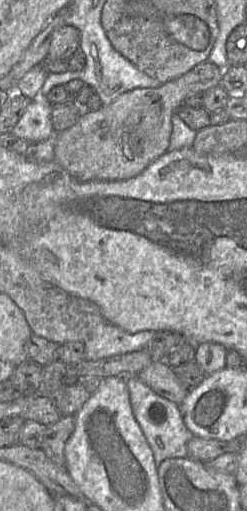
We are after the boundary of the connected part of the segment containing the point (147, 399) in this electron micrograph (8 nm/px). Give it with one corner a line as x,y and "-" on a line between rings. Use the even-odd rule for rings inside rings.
127,375
127,376
117,376
124,377
129,394
130,394
130,403
134,417
138,424
140,425
142,432
153,452
153,457
155,464
160,465
165,459
169,458
184,458
188,457
188,442
194,436
191,431
186,427
180,406
176,403
163,398
156,394
151,388
149,388
143,381
141,381
136,375

